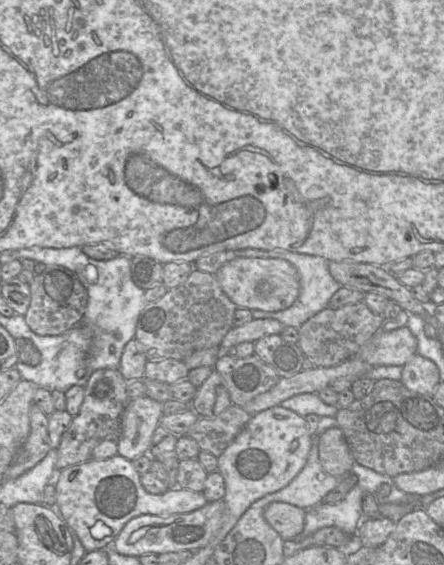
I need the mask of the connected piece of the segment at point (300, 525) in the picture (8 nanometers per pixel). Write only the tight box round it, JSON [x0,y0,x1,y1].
[265,502,306,541]

